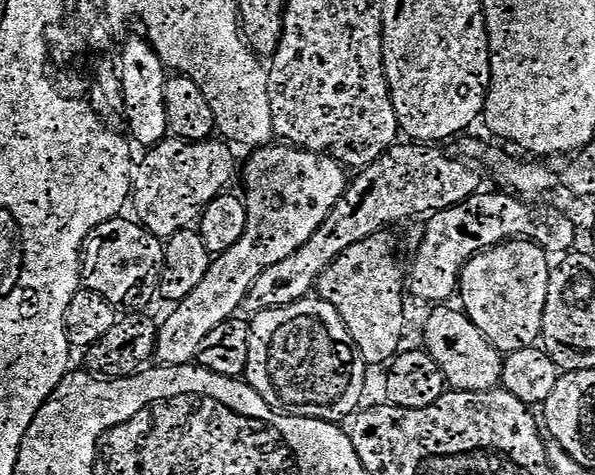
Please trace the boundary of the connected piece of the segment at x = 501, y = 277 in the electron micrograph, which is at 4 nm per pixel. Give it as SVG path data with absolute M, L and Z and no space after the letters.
M518 241L501 246L492 257L469 285L463 310L497 351L524 351L540 343L546 331L544 314L552 291L550 255L536 242Z

